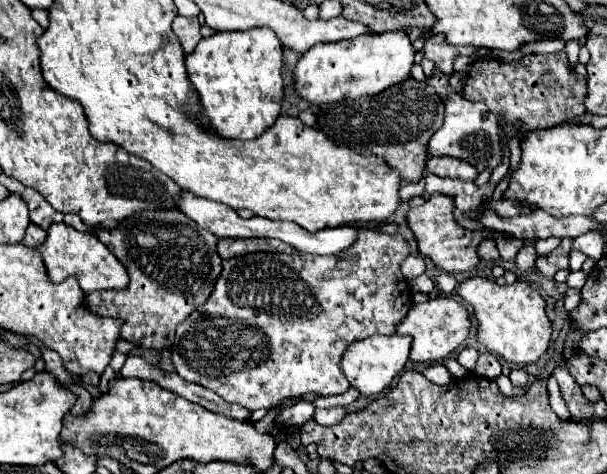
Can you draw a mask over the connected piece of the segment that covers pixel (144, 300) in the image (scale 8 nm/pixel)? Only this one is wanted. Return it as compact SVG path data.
M158 210L158 212L144 212L144 214L134 214L126 220L120 222L118 228L114 230L102 230L102 228L90 228L86 226L80 216L76 214L66 214L64 222L80 232L98 232L98 238L112 250L112 254L122 260L122 264L128 268L130 274L130 284L124 290L102 290L102 292L92 292L86 296L86 306L100 314L100 316L110 316L110 318L122 318L122 338L130 340L138 346L152 348L152 350L170 350L176 326L184 322L208 296L212 294L212 288L222 272L222 258L218 256L218 238L212 236L212 232L200 228L194 220L190 220L186 214L180 210Z

